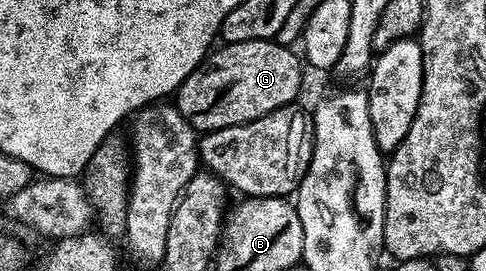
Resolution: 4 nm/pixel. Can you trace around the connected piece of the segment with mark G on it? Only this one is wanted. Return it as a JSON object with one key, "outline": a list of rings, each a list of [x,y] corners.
{"outline":[[[276,39],[229,42],[220,47],[208,53],[175,93],[176,109],[198,133],[248,123],[297,100],[303,62],[292,47]]]}

